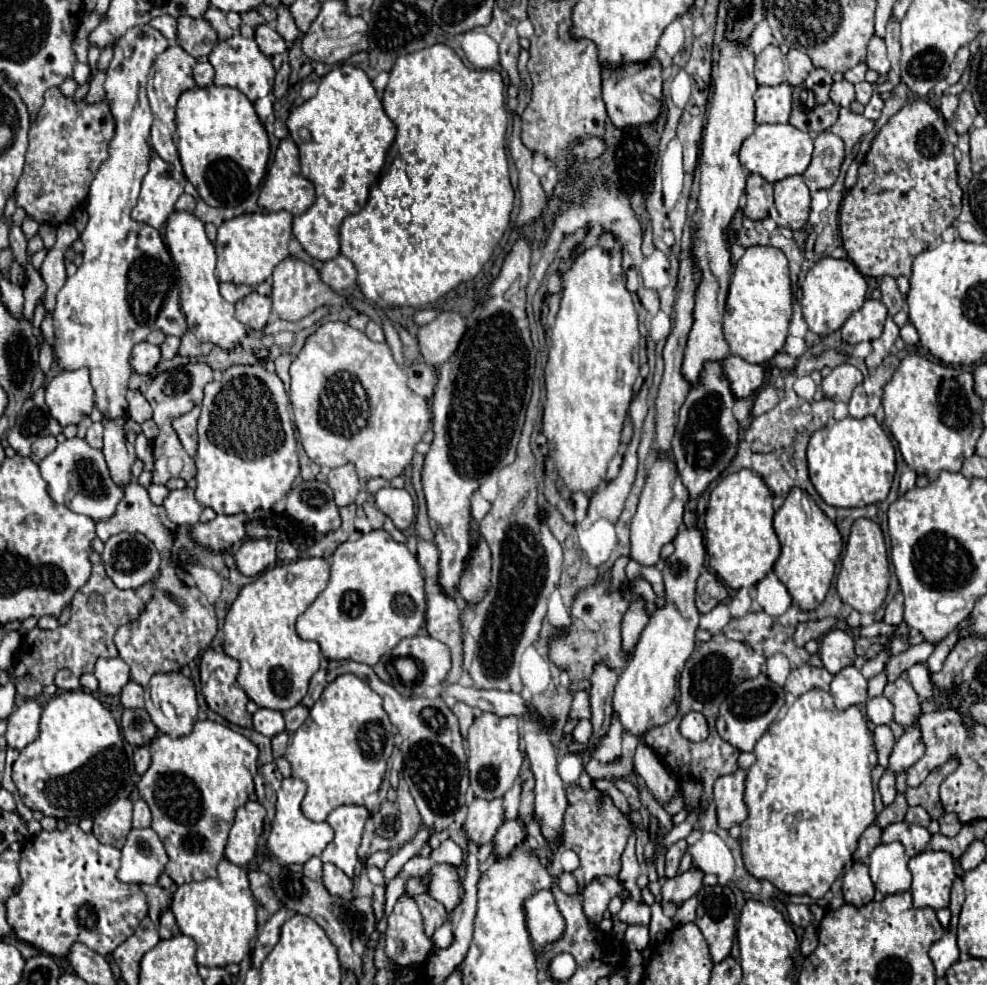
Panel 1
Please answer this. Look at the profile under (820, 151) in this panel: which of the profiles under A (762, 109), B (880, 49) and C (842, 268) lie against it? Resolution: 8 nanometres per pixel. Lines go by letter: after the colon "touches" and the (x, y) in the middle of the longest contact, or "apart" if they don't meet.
A: apart
B: apart
C: apart

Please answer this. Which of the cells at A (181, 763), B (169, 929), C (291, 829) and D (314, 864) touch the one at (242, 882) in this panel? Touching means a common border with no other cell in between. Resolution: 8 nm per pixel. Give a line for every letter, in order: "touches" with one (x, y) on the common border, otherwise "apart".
A: touches (205, 878)
B: touches (176, 920)
C: apart
D: apart

